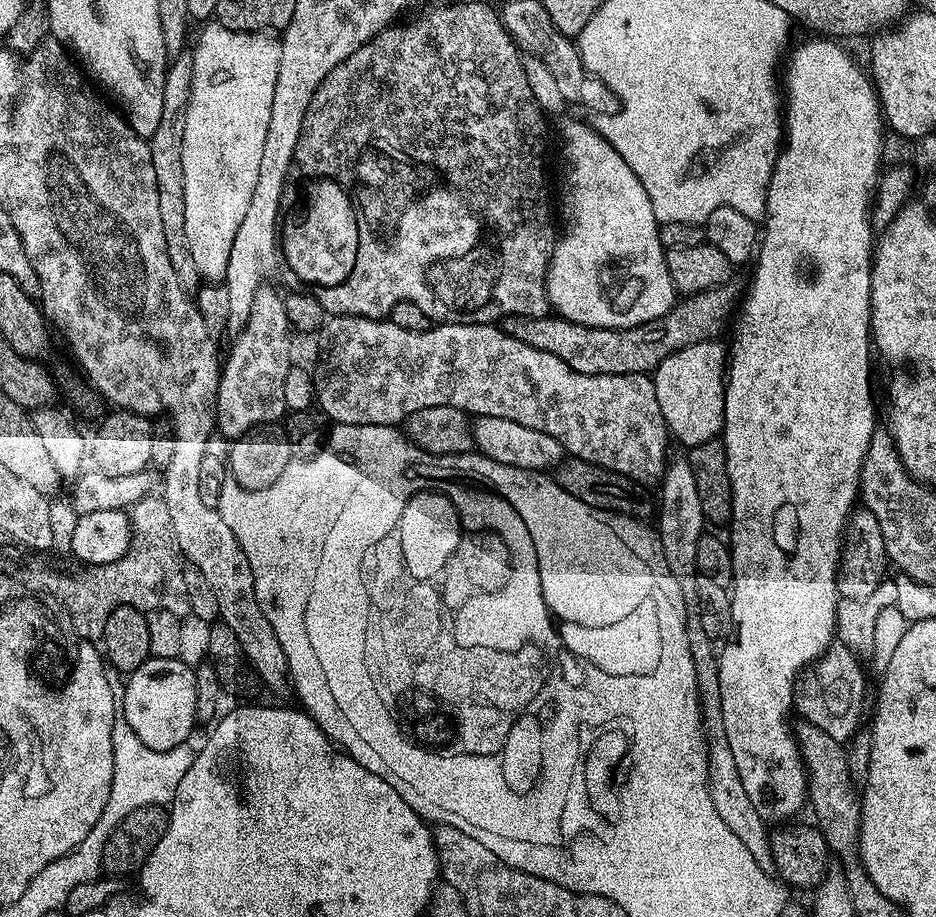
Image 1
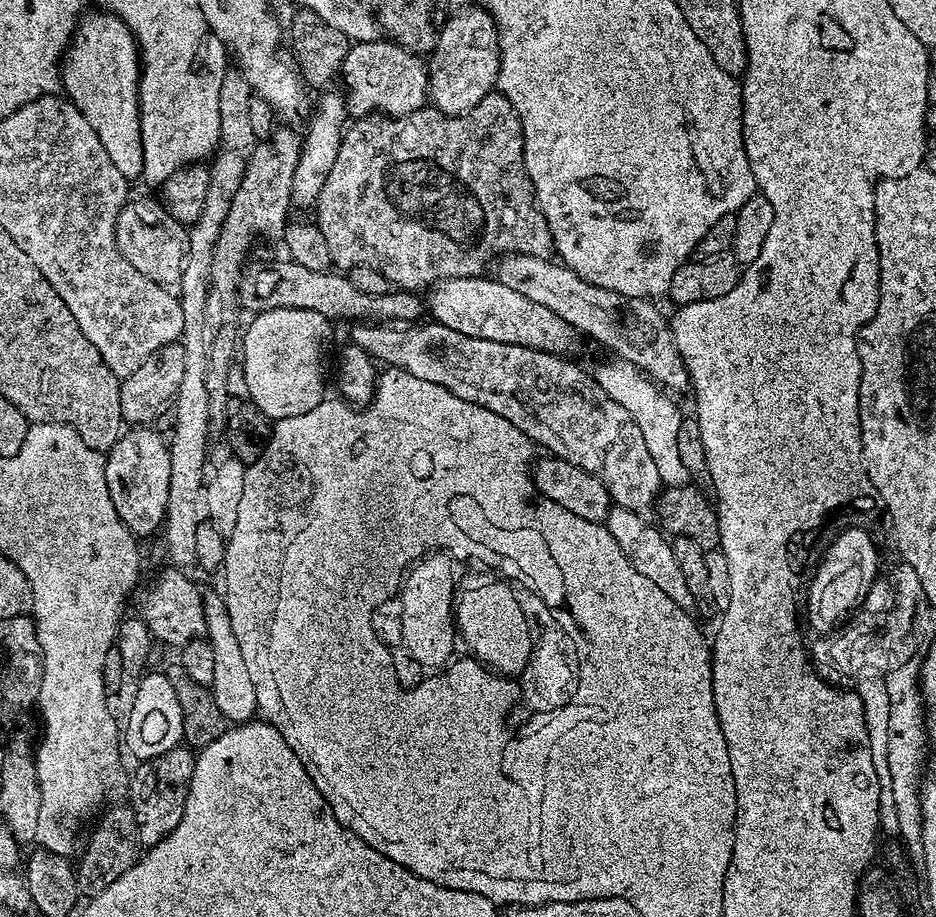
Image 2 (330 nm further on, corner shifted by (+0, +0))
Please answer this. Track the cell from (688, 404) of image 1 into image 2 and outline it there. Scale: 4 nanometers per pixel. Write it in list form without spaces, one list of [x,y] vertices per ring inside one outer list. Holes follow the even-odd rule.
[[[487,275],[439,280],[427,293],[426,308],[430,316],[432,312],[431,319],[435,323],[450,326],[450,330],[458,330],[458,334],[466,334],[470,338],[486,338],[490,342],[517,344],[557,354],[572,354],[576,348],[576,339],[578,339],[576,329],[567,324],[558,314],[554,314],[554,310],[548,310],[546,306],[532,302],[530,298],[526,298],[526,294],[518,294],[518,290],[510,290],[510,286]]]

